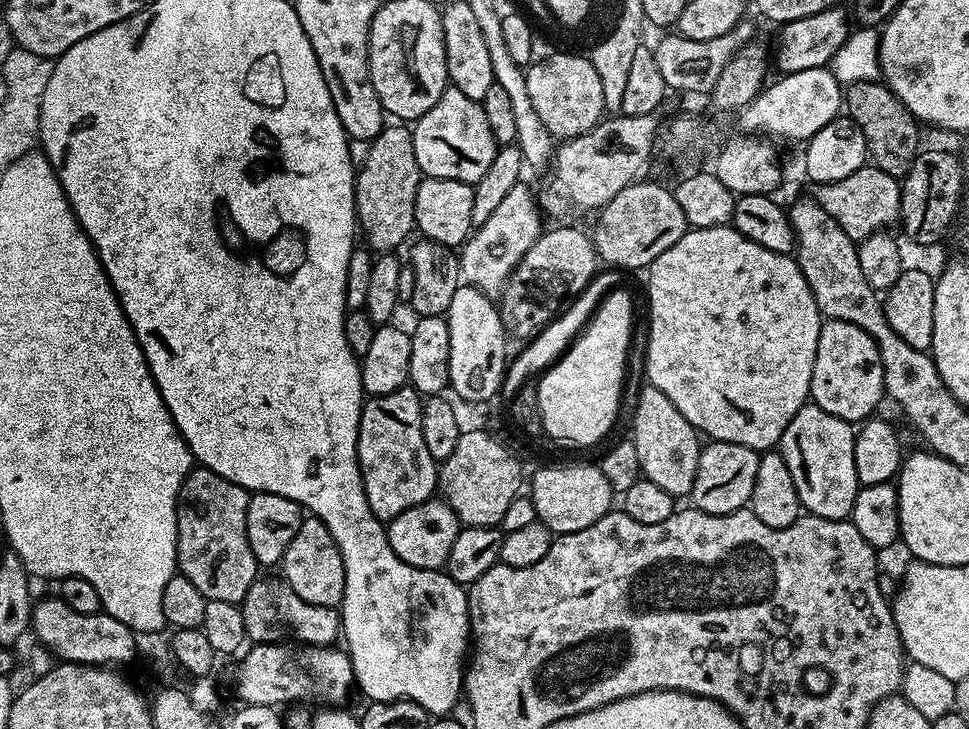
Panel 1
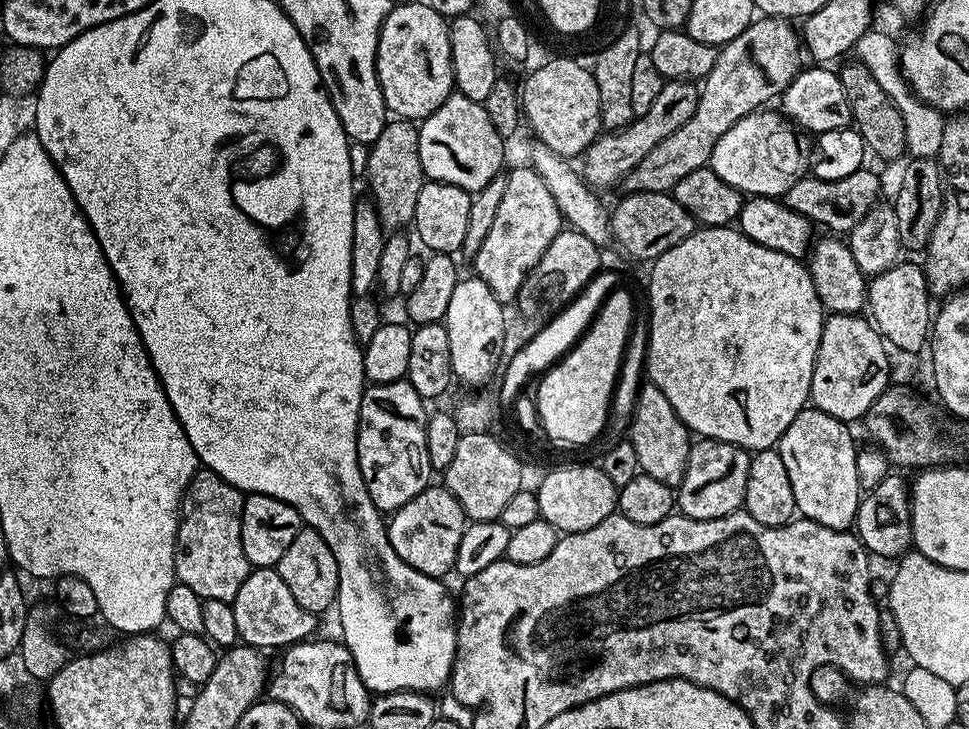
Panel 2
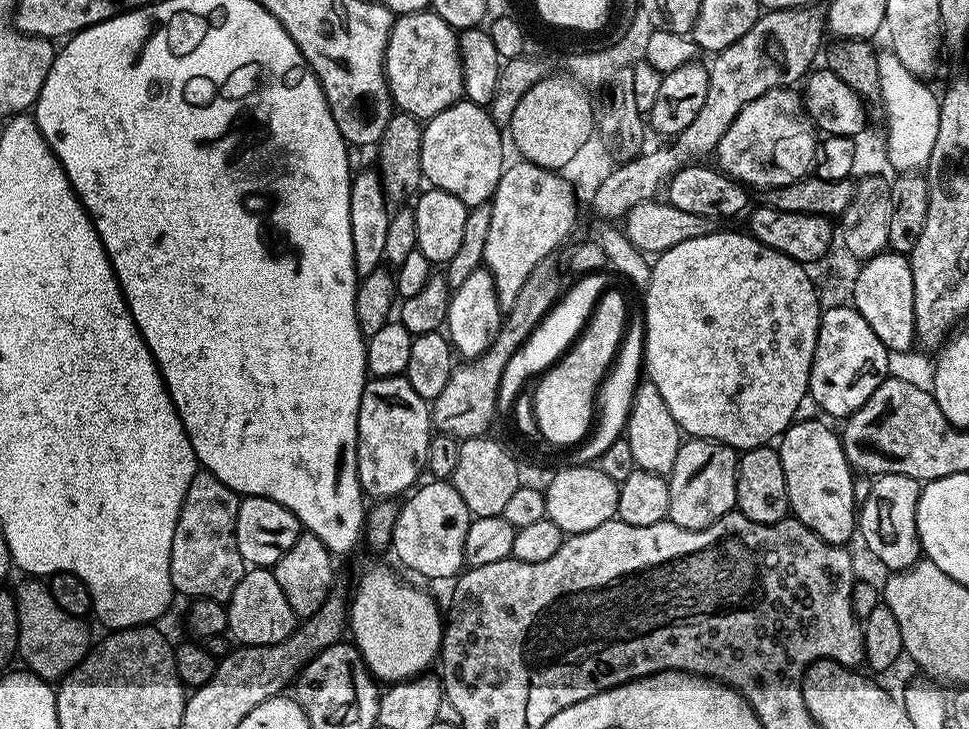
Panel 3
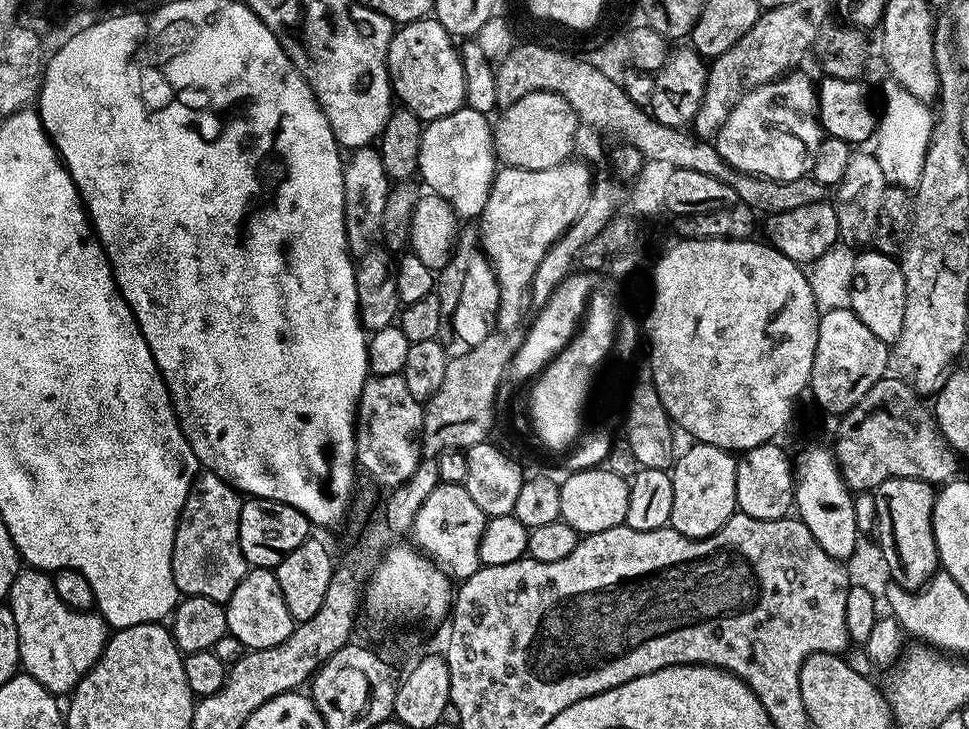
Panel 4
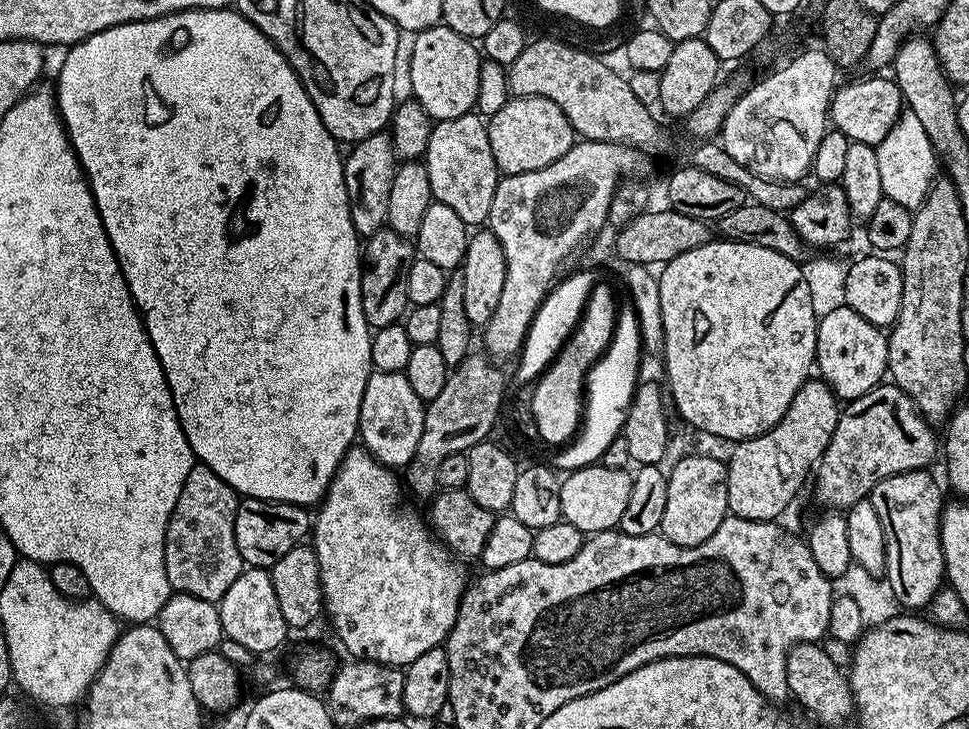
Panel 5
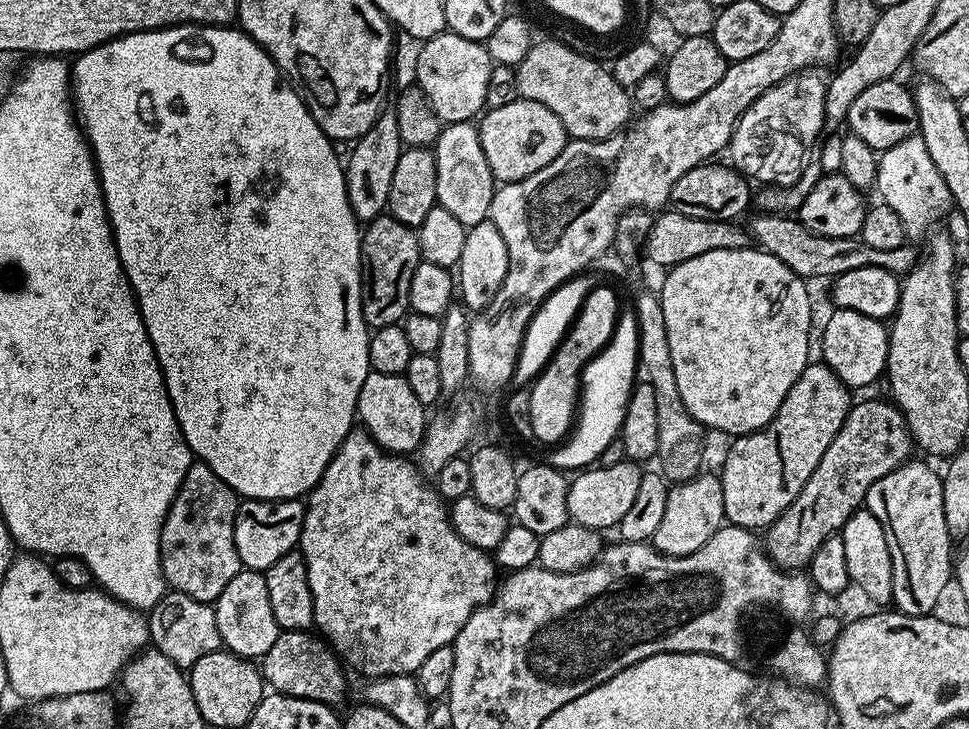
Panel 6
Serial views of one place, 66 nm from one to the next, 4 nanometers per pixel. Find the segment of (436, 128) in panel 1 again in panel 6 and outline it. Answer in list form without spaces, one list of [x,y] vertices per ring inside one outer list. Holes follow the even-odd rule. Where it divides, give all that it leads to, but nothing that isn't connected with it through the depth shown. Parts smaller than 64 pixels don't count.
[[[472,122],[441,127],[434,151],[437,205],[450,210],[450,214],[454,214],[454,218],[458,218],[458,222],[462,222],[467,229],[489,219],[488,211],[492,205],[494,181],[490,162],[486,162],[486,154],[482,154],[479,127]]]

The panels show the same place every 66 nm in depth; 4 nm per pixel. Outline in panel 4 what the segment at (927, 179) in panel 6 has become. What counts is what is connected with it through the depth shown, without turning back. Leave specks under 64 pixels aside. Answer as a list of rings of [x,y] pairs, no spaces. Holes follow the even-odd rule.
[[[888,78],[884,84],[884,112],[878,118],[874,133],[874,155],[882,174],[886,174],[889,185],[900,190],[915,189],[926,166],[928,143],[932,137],[934,112],[925,101],[920,100],[900,81]]]

